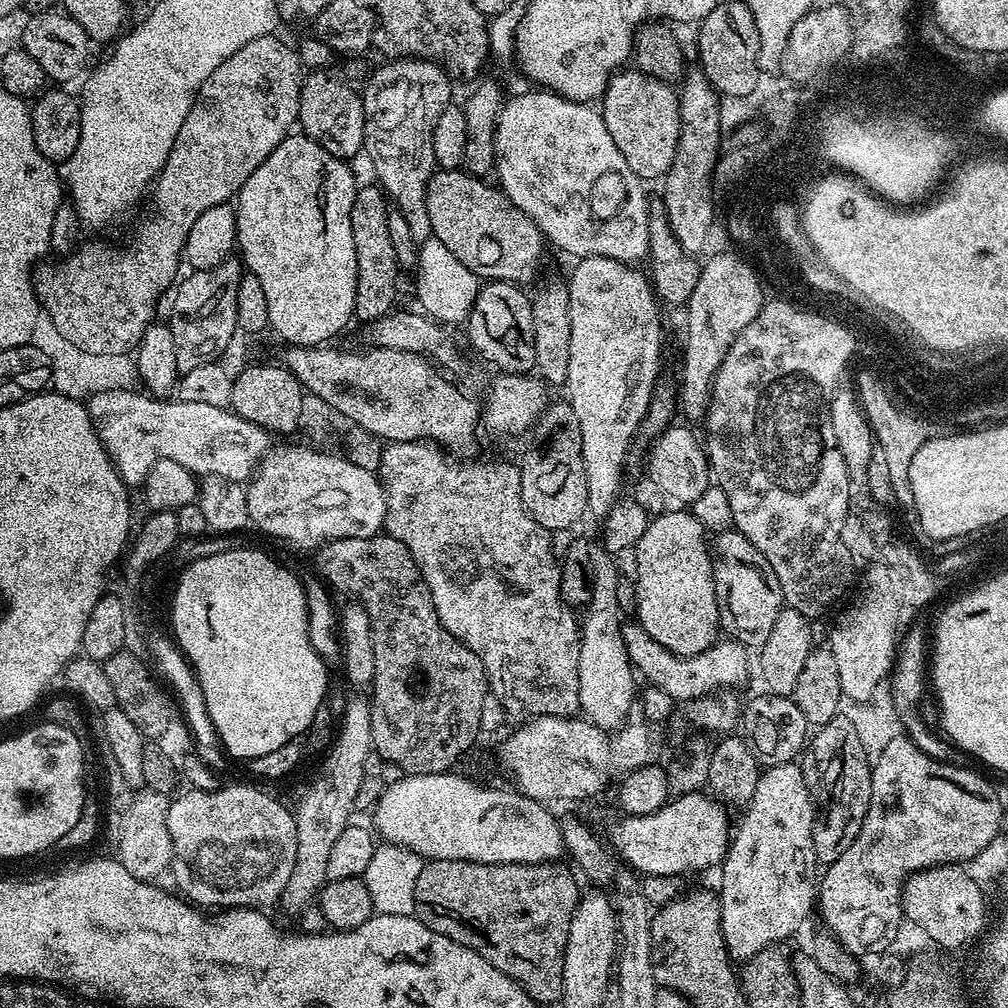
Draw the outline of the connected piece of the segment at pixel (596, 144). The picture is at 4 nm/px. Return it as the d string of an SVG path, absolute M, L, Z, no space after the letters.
M547 90L513 95L500 109L496 120L494 176L500 191L532 219L551 247L553 244L575 258L601 256L636 266L641 263L639 260L649 259L650 211L644 193L646 184L626 166L626 158L622 158L618 146L614 146L614 138L610 138L610 130L606 130L603 115L592 108L595 107L591 103L573 102Z

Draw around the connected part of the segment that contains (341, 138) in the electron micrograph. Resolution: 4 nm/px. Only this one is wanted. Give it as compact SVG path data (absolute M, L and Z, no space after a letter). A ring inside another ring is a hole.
M316 70L305 75L304 83L300 85L298 124L303 135L318 142L322 150L345 162L351 161L351 156L360 156L364 147L363 120L363 102L357 89L355 92L346 81L331 76L328 70Z

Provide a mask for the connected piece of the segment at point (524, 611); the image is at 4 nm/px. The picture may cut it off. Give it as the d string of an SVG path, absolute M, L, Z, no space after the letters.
M394 440L383 445L381 450L381 466L378 471L380 485L384 487L386 498L386 518L383 531L387 535L398 538L406 550L414 558L426 586L430 590L430 598L434 598L434 610L442 622L442 626L458 642L474 653L484 664L484 672L488 676L490 692L497 696L507 715L535 718L537 716L570 716L580 712L578 696L578 654L580 653L580 624L573 609L564 603L560 593L560 566L558 552L552 549L553 537L547 528L536 524L534 518L524 508L520 493L520 470L513 464L455 464L451 455L445 454L437 445L418 440Z

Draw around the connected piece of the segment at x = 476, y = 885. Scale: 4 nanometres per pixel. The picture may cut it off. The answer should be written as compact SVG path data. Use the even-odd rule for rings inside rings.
M428 860L422 874L418 874L414 915L430 930L482 954L490 966L502 970L502 974L526 990L537 1005L555 1005L562 994L562 966L570 922L582 895L581 889L576 889L577 873L565 864L480 864L476 860Z

